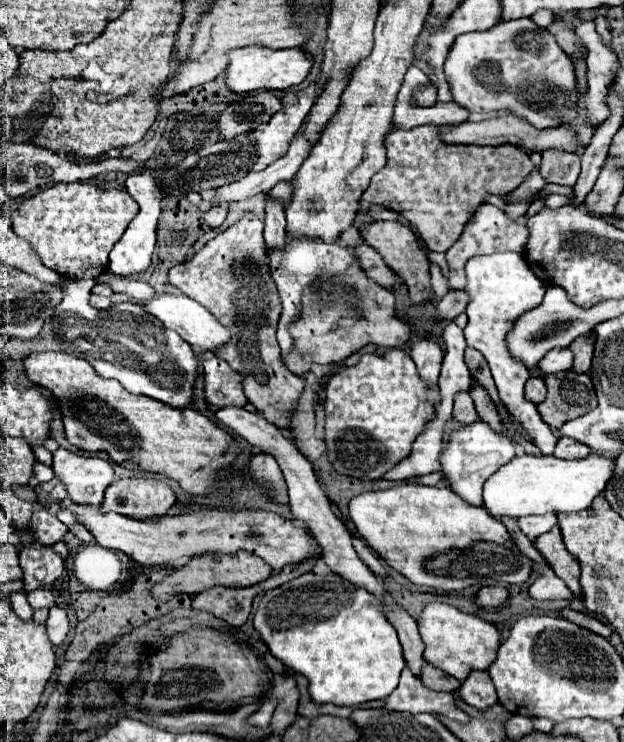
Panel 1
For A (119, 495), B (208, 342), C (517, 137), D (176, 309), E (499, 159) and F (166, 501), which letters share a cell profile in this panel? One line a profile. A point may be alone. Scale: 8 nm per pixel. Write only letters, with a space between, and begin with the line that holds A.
A F
B D
C
E

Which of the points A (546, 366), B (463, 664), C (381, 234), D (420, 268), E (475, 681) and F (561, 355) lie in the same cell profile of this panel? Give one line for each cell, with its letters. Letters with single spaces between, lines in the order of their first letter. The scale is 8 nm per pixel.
A F
B
C D
E

